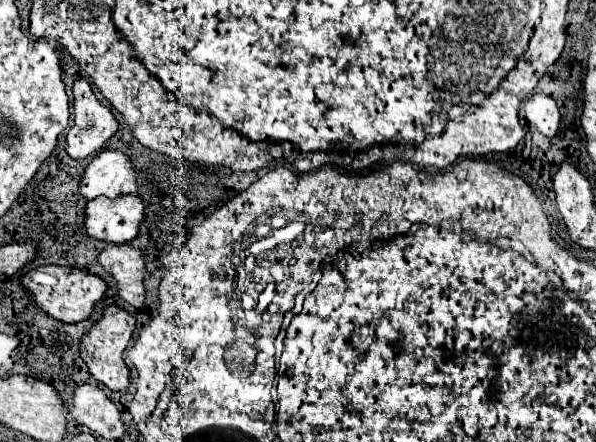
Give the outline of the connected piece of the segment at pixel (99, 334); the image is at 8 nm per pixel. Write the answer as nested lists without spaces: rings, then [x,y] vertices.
[[[110,305],[104,309],[104,317],[82,339],[80,355],[88,363],[90,373],[112,391],[124,391],[130,385],[130,369],[124,363],[122,353],[124,353],[124,349],[126,349],[126,345],[134,333],[134,329],[136,329],[134,313],[120,309],[116,305]]]

